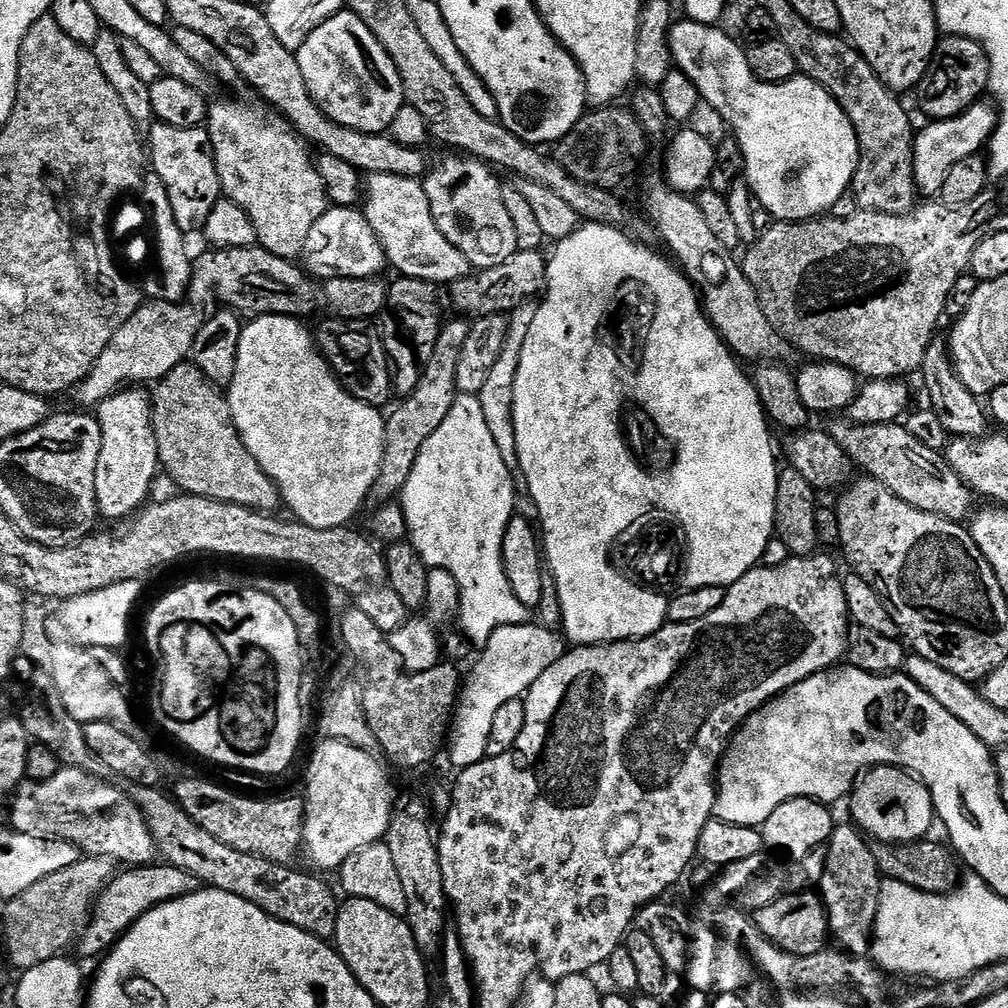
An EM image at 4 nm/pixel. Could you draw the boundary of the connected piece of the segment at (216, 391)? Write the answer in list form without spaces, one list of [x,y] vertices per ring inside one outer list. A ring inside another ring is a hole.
[[[191,362],[174,366],[151,389],[152,425],[161,469],[181,493],[237,504],[265,514],[281,507],[280,490],[246,450],[230,414],[228,397]]]

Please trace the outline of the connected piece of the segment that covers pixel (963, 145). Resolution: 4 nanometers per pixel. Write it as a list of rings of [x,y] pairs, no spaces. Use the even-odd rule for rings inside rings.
[[[977,102],[972,104],[962,114],[949,120],[934,120],[925,123],[925,128],[915,133],[912,145],[914,146],[914,182],[916,191],[921,197],[939,197],[947,175],[962,158],[977,155],[991,140],[998,112],[991,103]],[[992,107],[992,108],[991,108]]]

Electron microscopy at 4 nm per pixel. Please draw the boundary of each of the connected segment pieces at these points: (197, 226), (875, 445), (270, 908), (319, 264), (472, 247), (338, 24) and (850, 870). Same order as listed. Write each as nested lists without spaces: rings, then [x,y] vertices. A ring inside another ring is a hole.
[[[153,123],[146,136],[146,148],[150,153],[151,171],[162,178],[166,194],[170,194],[170,206],[174,206],[178,226],[184,233],[203,229],[206,218],[210,218],[210,210],[214,210],[216,203],[222,199],[214,146],[207,127],[179,128]]]
[[[847,418],[836,420],[830,425],[834,442],[846,450],[853,465],[860,468],[865,477],[882,482],[890,494],[898,494],[902,502],[930,514],[938,514],[947,520],[964,522],[973,511],[974,493],[954,474],[947,460],[939,451],[924,446],[914,438],[903,423],[862,426]]]
[[[137,787],[131,793],[132,801],[140,807],[140,813],[154,842],[159,859],[166,864],[178,866],[178,870],[186,870],[198,878],[201,885],[217,888],[226,894],[234,894],[270,914],[275,920],[286,922],[290,926],[298,926],[298,930],[306,930],[320,940],[331,941],[336,934],[338,914],[341,901],[336,900],[337,893],[319,875],[311,871],[299,872],[288,864],[275,864],[254,854],[242,854],[242,850],[234,850],[234,846],[226,846],[226,842],[218,842],[214,834],[202,830],[186,810],[182,810],[171,795],[160,792],[159,787]]]
[[[332,206],[322,214],[322,218],[318,218],[318,222],[314,222],[314,230],[310,230],[310,238],[304,247],[302,264],[320,282],[334,278],[366,278],[371,280],[379,277],[380,271],[386,268],[386,257],[378,234],[374,234],[370,222],[364,217],[363,211],[359,207],[337,208]]]
[[[467,154],[444,155],[448,156],[437,164],[435,161],[422,180],[438,230],[442,230],[446,242],[466,254],[473,269],[502,266],[517,252],[518,234],[514,234],[514,222],[506,211],[506,202],[502,202],[505,185],[499,180],[501,177],[484,161]]]
[[[347,10],[339,11],[310,33],[304,45],[294,53],[298,66],[302,66],[302,78],[306,78],[306,86],[314,102],[329,120],[359,132],[387,133],[390,122],[394,122],[394,114],[398,114],[398,110],[406,103],[404,87],[390,54],[386,54],[378,38],[370,34],[362,18]]]
[[[837,823],[832,829],[832,836],[826,845],[826,870],[822,874],[818,891],[824,897],[828,931],[835,947],[842,952],[849,952],[851,956],[868,956],[876,930],[882,877],[865,833],[851,823],[848,824]]]

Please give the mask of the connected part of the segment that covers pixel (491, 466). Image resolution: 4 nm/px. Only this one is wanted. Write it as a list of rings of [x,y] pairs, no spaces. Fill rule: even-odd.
[[[457,395],[454,406],[450,406],[450,414],[446,414],[446,422],[426,438],[426,446],[422,446],[418,462],[414,462],[414,470],[410,470],[410,478],[400,491],[398,503],[404,509],[407,539],[414,550],[418,550],[424,565],[454,578],[460,596],[459,631],[468,638],[477,636],[480,642],[489,640],[498,631],[515,629],[530,620],[530,609],[522,606],[514,590],[510,590],[510,578],[506,578],[502,562],[502,538],[506,538],[506,526],[517,511],[516,502],[514,472],[502,462],[501,451],[486,426],[479,395]]]

